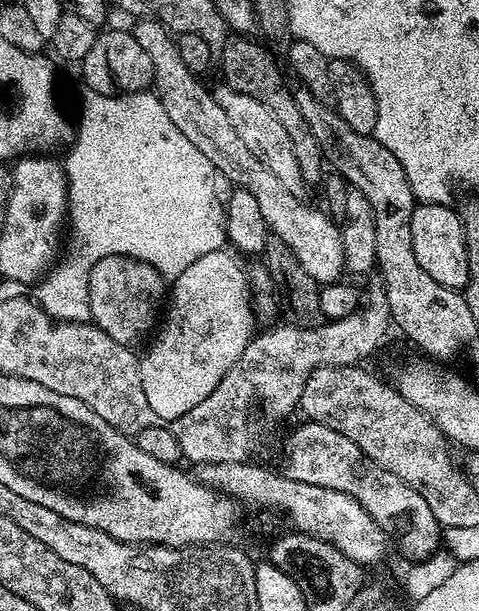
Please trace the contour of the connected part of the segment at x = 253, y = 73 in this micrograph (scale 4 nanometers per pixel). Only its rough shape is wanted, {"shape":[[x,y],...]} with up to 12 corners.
{"shape":[[229,37],[223,82],[260,101],[294,145],[316,139],[272,55],[252,37]]}

